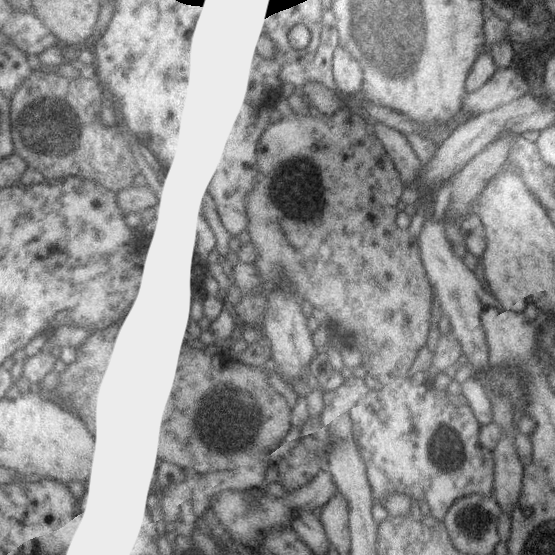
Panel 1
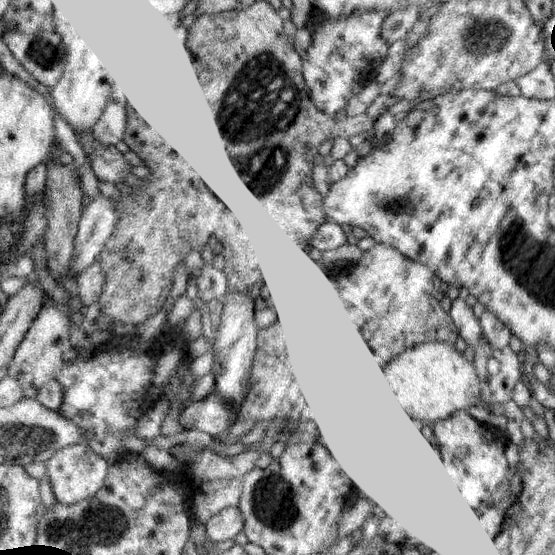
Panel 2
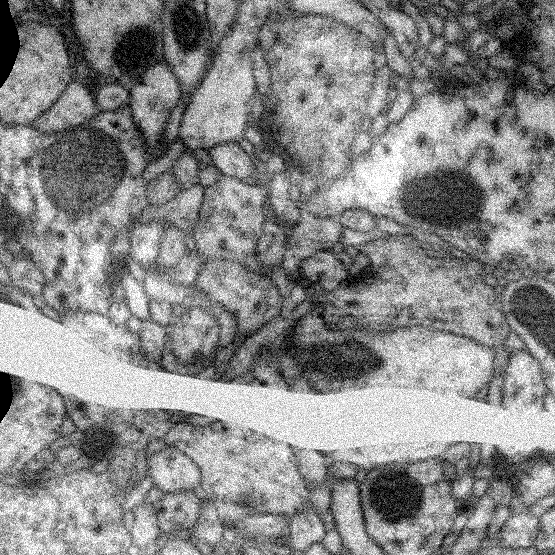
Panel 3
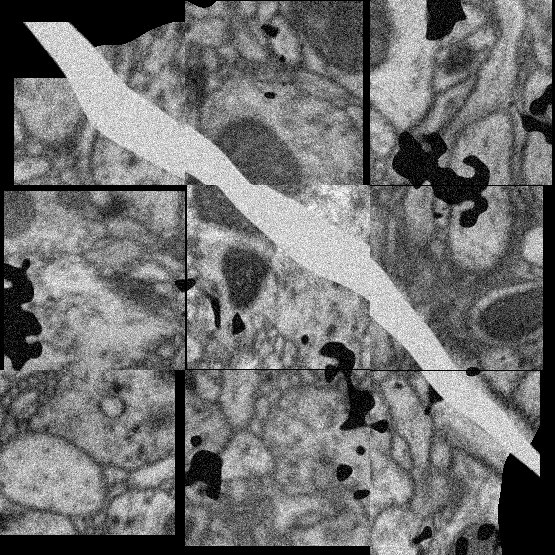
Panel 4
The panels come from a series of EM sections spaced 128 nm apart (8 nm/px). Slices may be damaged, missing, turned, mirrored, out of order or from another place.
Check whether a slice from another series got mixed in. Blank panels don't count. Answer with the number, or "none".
none

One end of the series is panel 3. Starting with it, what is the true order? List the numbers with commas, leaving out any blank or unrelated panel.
3, 2, 4, 1

